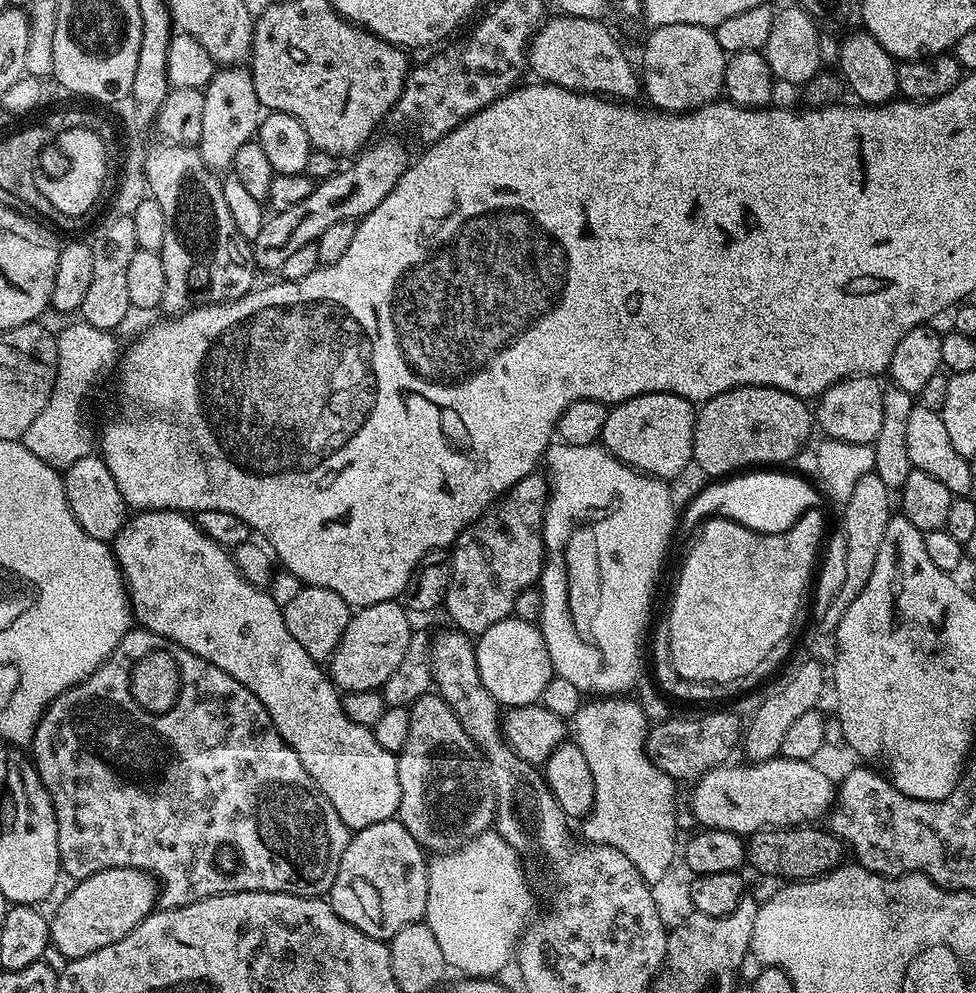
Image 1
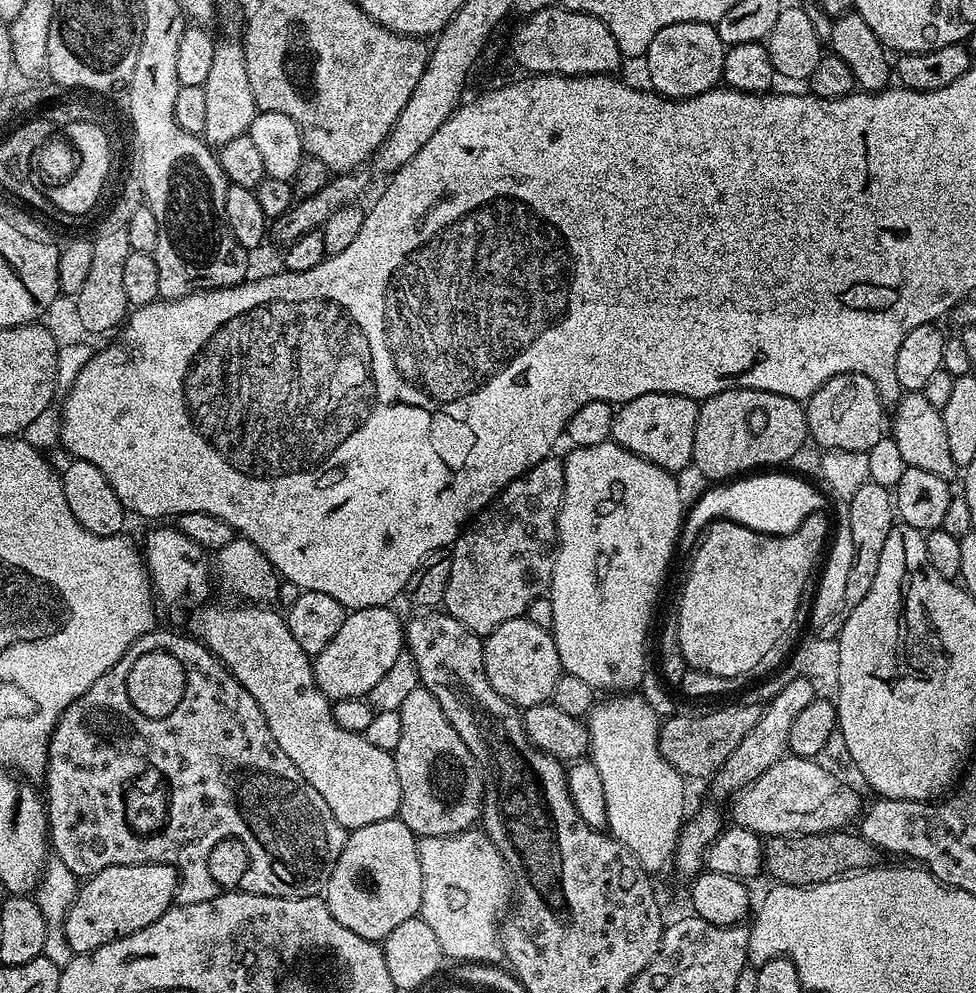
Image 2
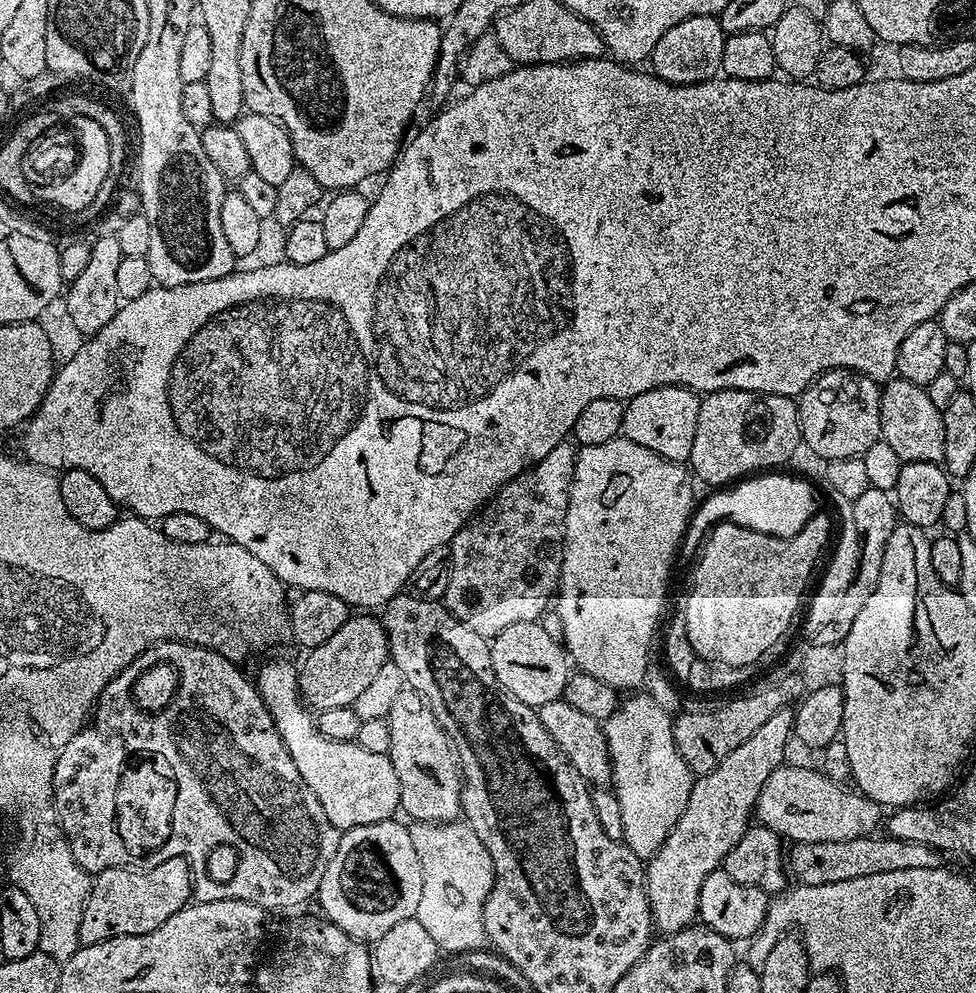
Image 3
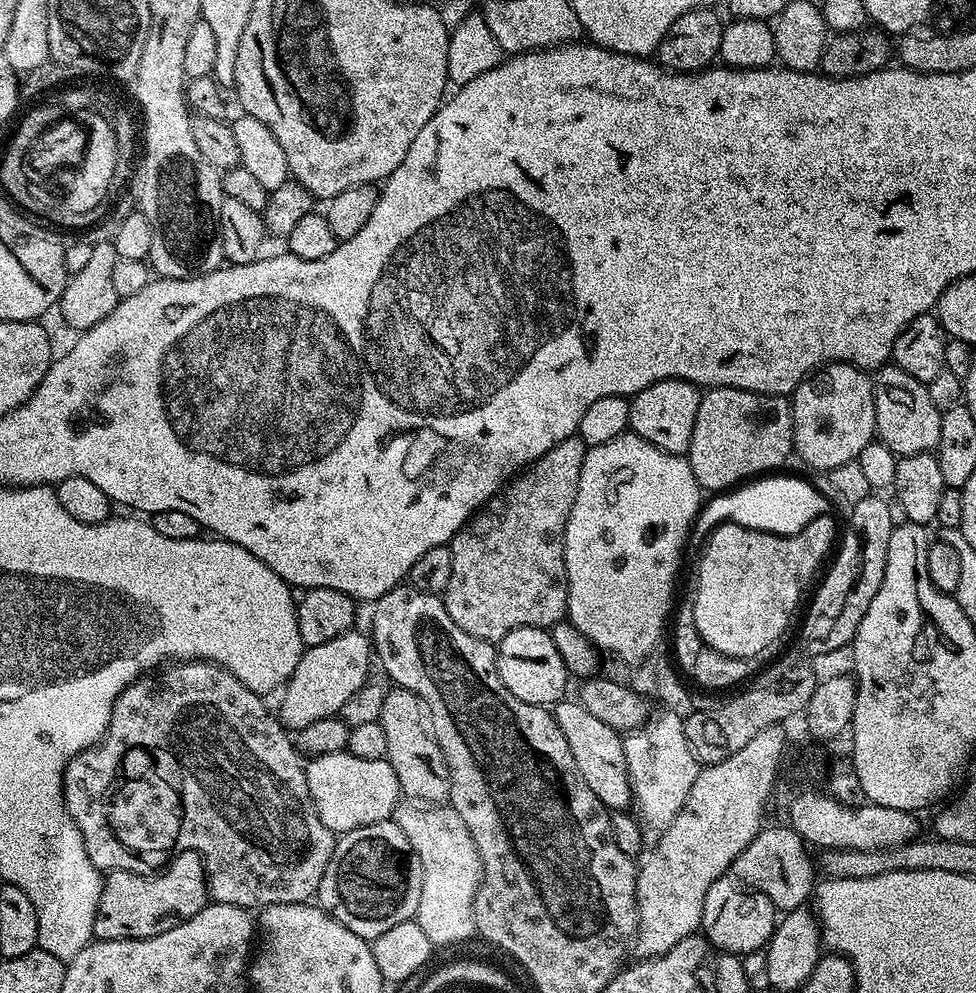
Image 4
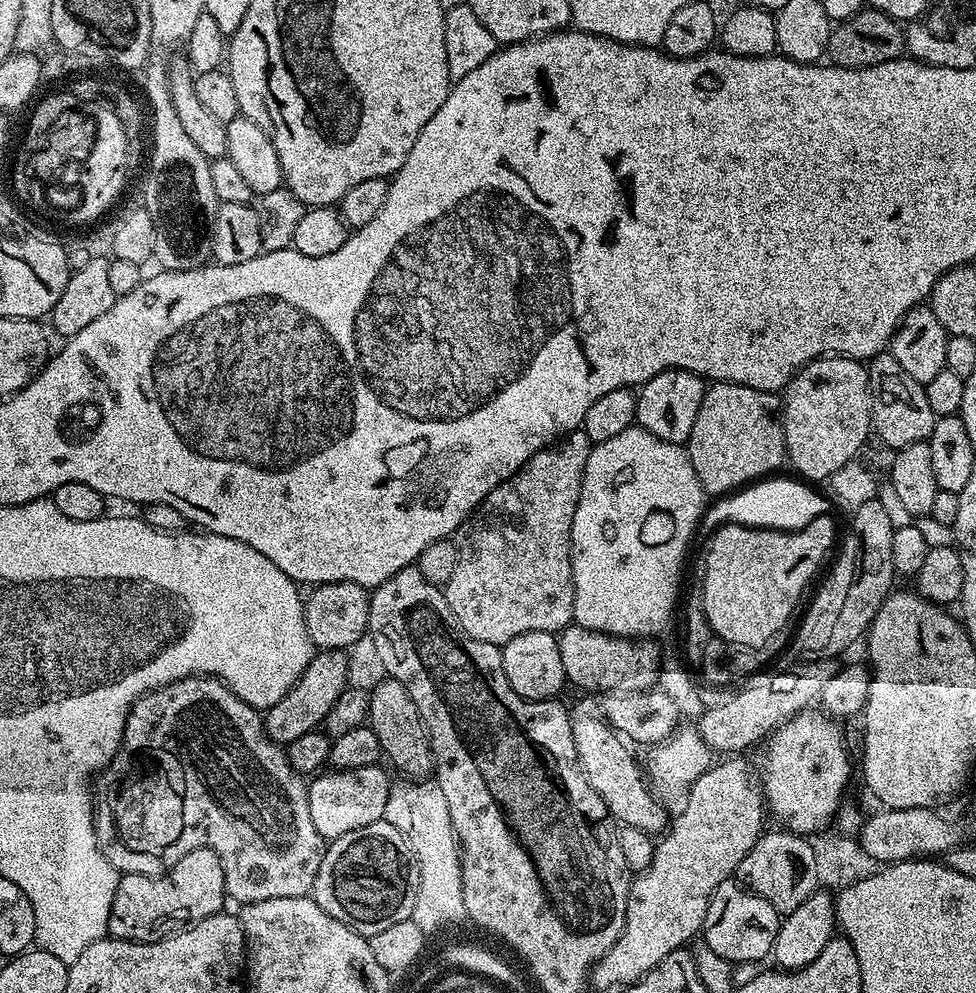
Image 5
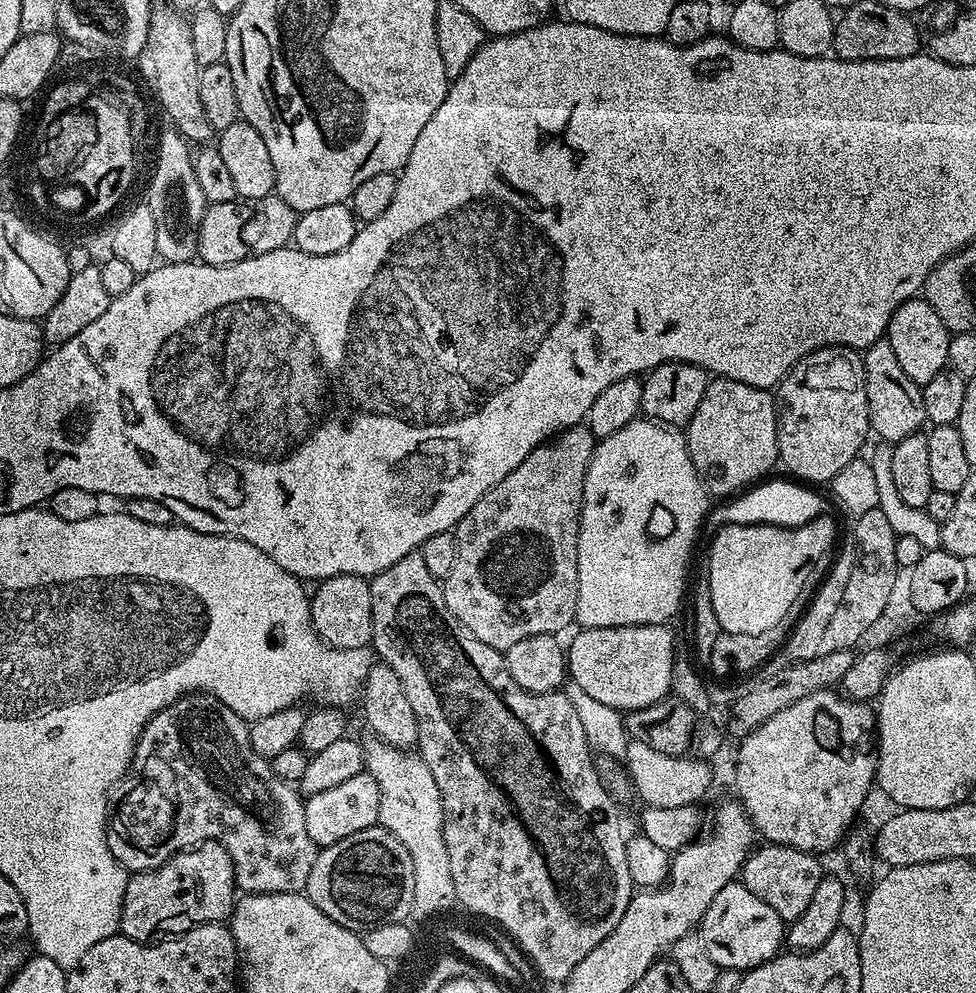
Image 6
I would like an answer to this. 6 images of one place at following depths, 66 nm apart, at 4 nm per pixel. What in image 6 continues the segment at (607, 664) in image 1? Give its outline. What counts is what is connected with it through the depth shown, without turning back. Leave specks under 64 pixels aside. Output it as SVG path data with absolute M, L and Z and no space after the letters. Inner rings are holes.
M637 418L629 422L626 426L622 426L622 430L618 430L618 434L610 434L603 437L597 443L594 454L590 458L590 466L586 470L584 475L584 501L582 502L582 510L580 511L580 533L578 534L578 606L576 607L575 623L580 628L617 628L618 626L634 626L637 622L659 622L664 616L670 614L677 614L681 611L680 603L685 603L686 600L686 588L684 592L684 583L688 580L688 559L692 556L692 547L696 544L696 535L700 532L701 526L705 523L706 517L710 511L710 493L705 488L702 481L700 481L700 475L698 470L694 466L694 462L690 458L690 450L688 449L688 442L683 431L677 430L672 426L665 426L657 421L649 420L647 418Z

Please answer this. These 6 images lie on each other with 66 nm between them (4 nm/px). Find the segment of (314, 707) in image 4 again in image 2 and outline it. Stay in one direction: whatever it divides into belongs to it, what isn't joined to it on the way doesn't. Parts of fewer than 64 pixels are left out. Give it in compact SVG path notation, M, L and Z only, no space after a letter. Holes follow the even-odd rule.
M388 606L357 608L345 615L338 634L314 656L316 686L333 701L367 697L378 682L401 659L406 641L402 620Z

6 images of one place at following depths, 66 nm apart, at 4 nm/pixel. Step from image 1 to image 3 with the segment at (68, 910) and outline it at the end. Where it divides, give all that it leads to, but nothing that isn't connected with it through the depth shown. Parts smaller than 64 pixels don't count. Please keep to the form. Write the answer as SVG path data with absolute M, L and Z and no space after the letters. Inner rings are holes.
M180 856L166 858L166 862L153 868L107 868L95 873L88 892L80 923L80 943L97 944L110 938L150 934L166 918L187 908L192 899L192 867Z

